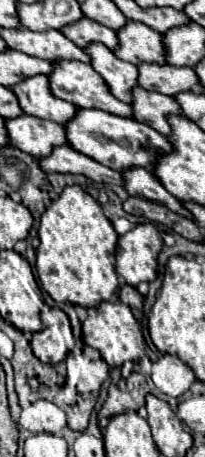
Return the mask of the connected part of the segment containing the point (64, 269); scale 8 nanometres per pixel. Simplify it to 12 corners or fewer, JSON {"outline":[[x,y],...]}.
{"outline":[[70,185],[42,213],[36,271],[56,303],[118,287],[118,233]]}

